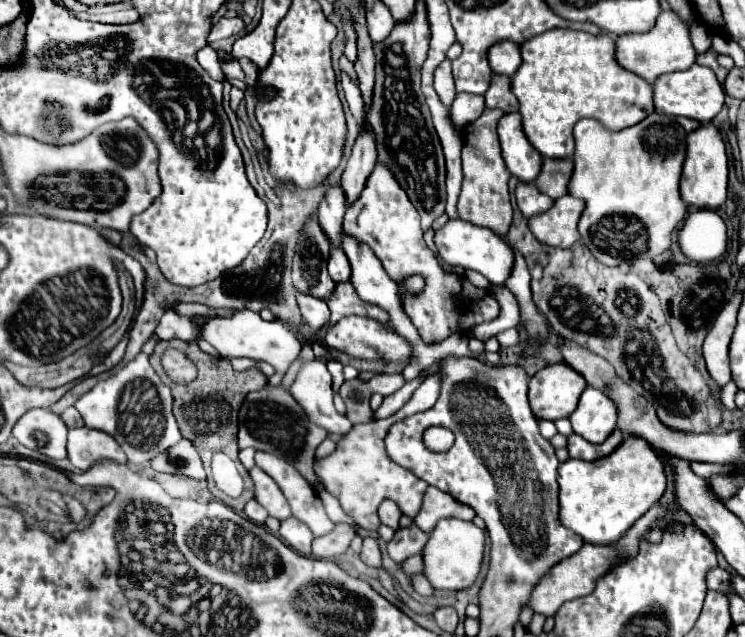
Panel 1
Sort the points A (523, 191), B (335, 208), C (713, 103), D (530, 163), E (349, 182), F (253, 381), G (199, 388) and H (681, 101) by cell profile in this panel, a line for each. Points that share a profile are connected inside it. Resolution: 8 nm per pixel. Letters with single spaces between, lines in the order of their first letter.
A
B
C H
D
E
F G

